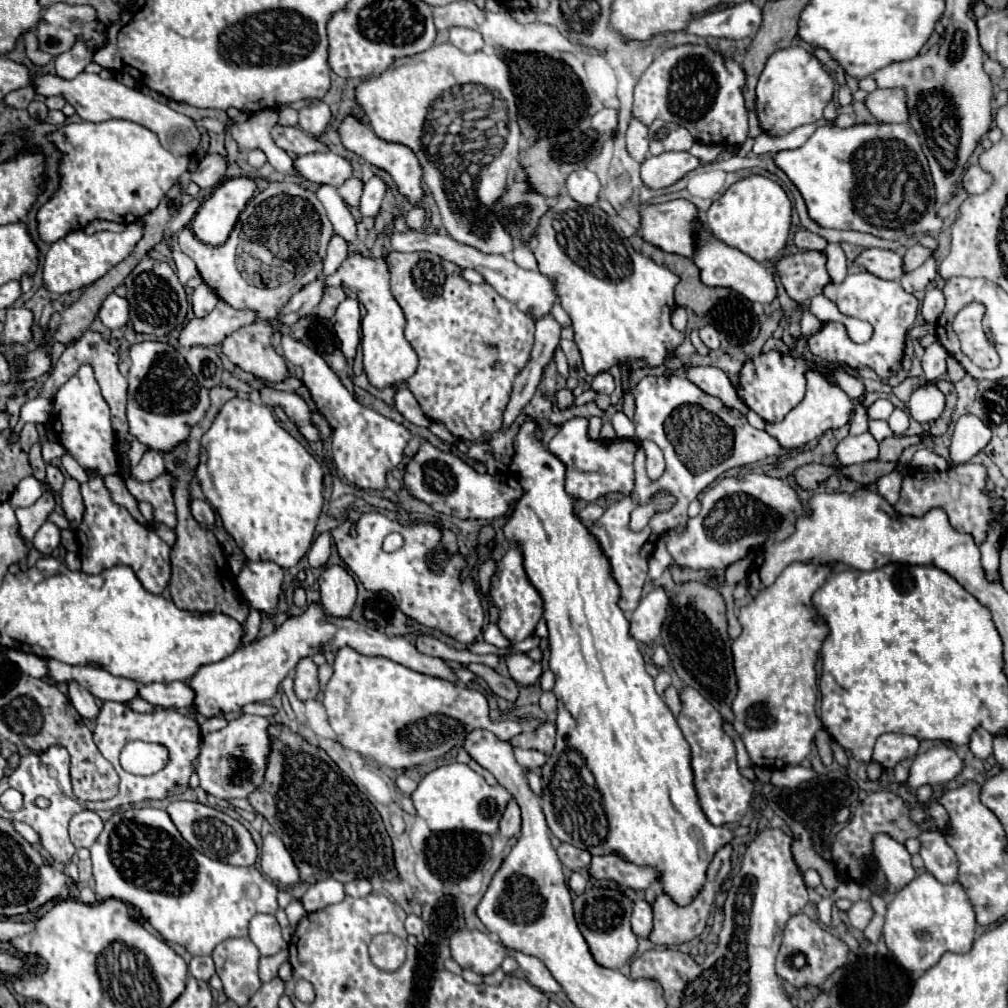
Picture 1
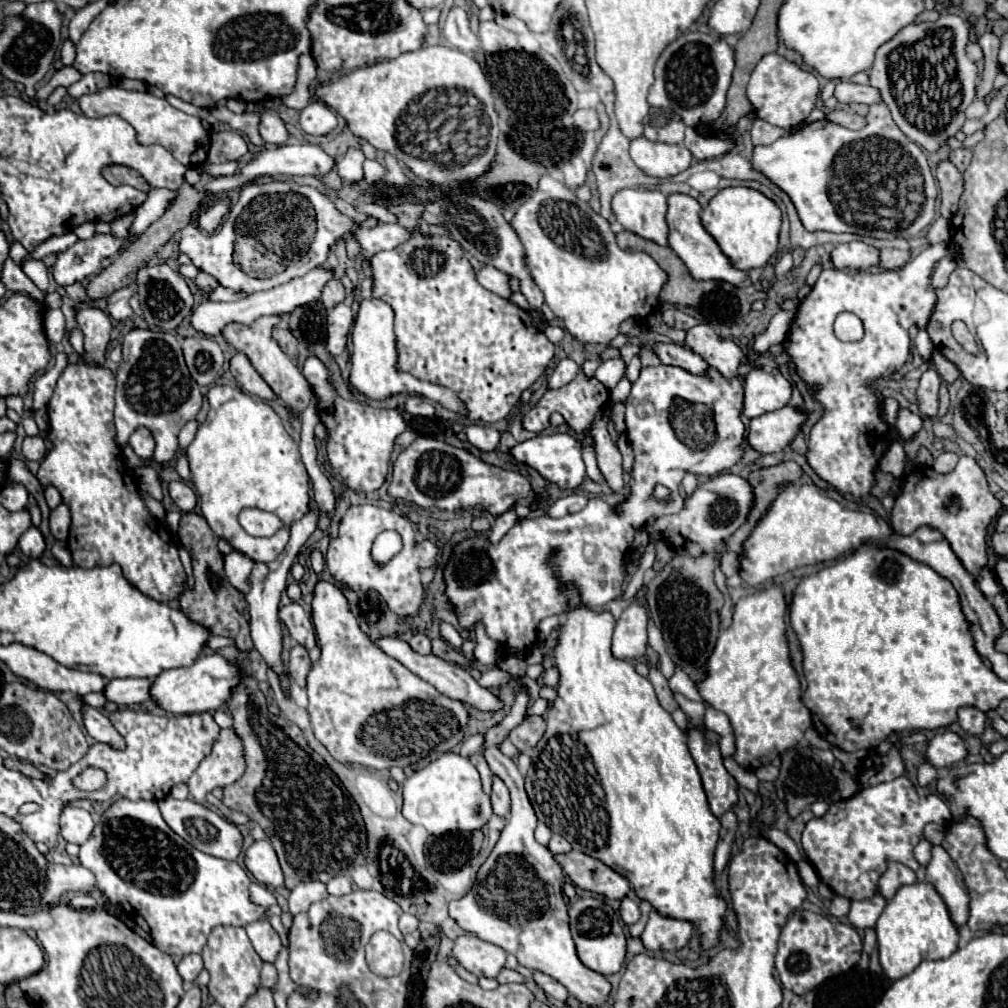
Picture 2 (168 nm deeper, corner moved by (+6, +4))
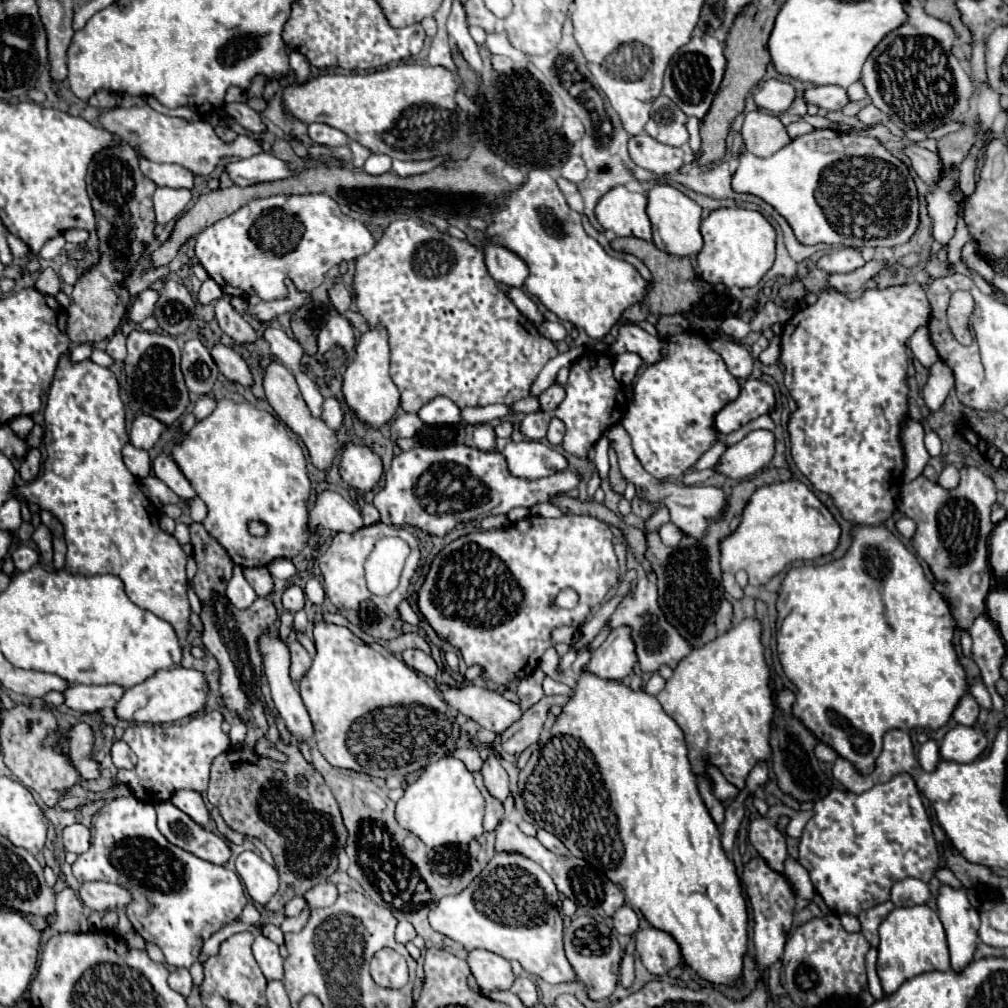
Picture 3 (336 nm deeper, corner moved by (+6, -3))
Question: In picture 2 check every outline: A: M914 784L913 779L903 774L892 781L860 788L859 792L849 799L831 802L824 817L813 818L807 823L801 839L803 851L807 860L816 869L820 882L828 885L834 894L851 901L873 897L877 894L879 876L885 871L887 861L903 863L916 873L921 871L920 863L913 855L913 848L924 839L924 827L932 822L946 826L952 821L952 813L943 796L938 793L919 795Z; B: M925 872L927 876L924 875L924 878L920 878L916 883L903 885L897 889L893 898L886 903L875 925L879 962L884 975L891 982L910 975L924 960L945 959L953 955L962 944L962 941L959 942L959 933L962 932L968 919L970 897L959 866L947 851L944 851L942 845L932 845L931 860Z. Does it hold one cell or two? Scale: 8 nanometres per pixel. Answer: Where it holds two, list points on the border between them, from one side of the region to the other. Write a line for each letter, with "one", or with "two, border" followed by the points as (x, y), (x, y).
A: one
B: two, border (924, 877), (943, 899), (950, 917), (961, 929)

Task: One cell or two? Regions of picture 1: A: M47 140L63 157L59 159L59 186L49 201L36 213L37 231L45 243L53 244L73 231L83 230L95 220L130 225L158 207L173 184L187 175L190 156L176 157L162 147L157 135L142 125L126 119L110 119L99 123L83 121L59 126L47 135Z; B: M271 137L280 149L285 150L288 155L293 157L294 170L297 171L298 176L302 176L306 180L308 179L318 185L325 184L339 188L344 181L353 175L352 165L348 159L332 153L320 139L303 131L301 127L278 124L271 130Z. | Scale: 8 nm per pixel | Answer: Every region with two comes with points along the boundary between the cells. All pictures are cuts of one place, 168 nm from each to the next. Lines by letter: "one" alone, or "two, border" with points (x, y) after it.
A: one
B: two, border (328, 150), (296, 154), (293, 157)

